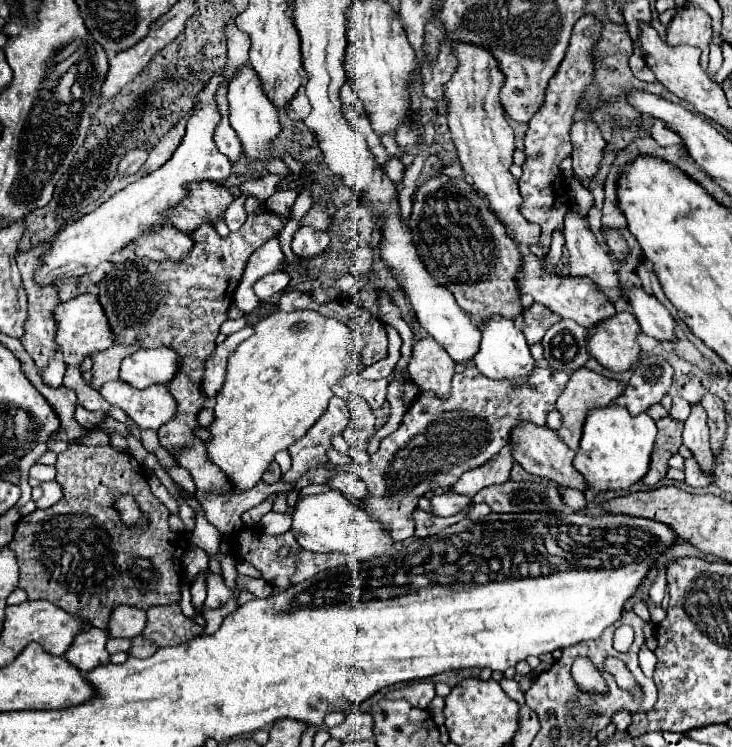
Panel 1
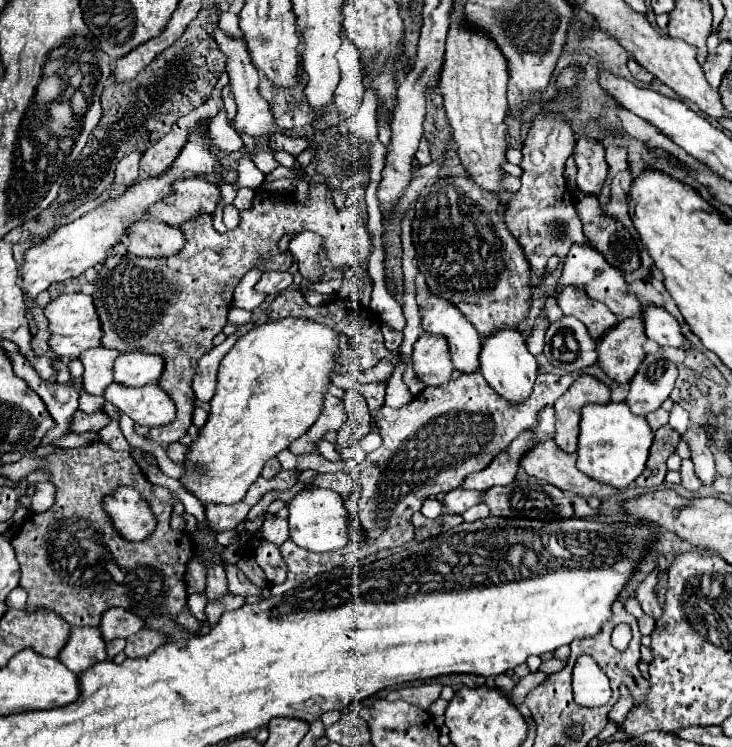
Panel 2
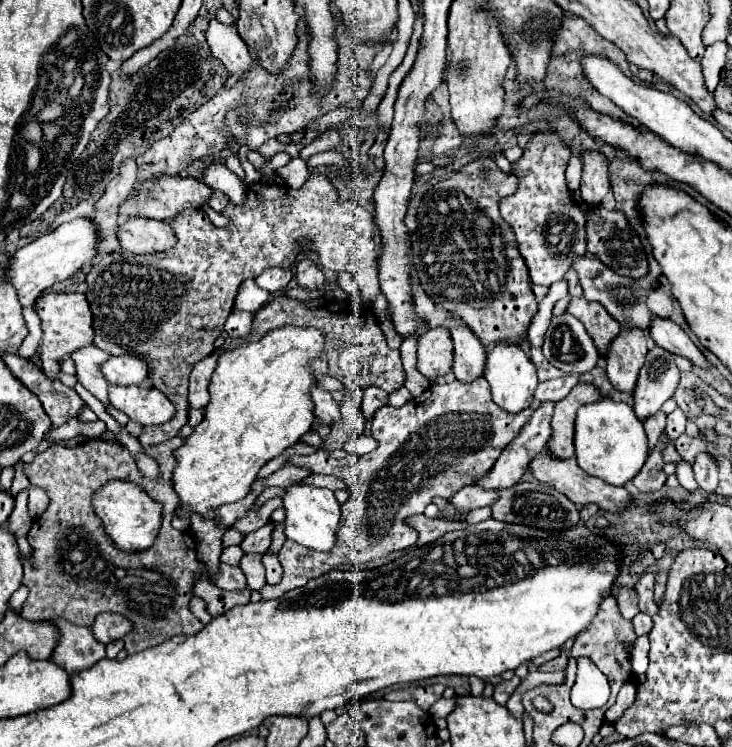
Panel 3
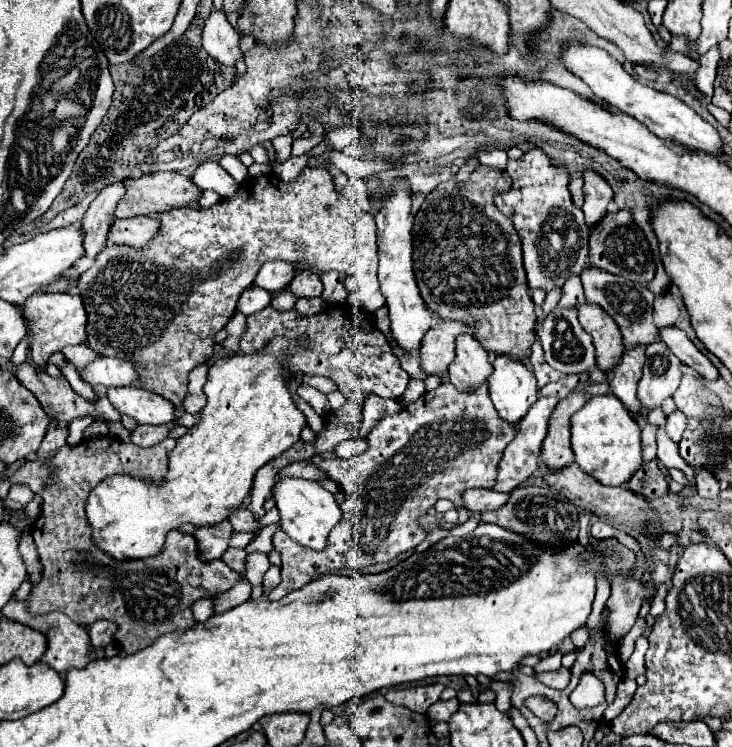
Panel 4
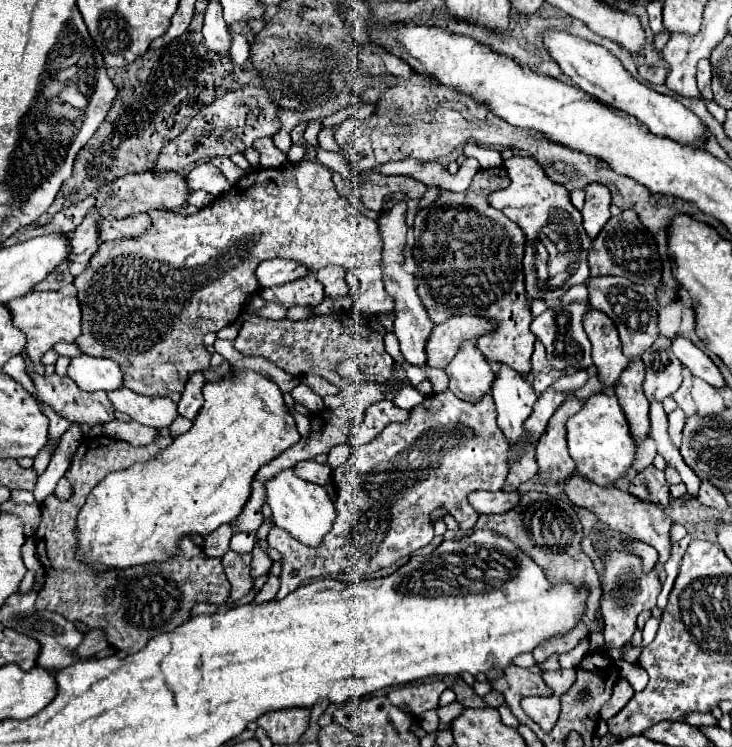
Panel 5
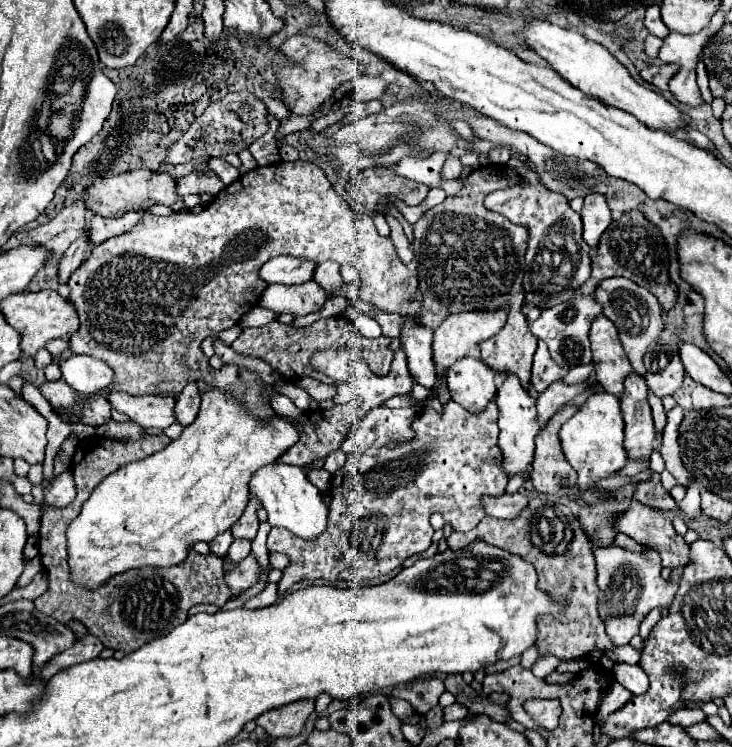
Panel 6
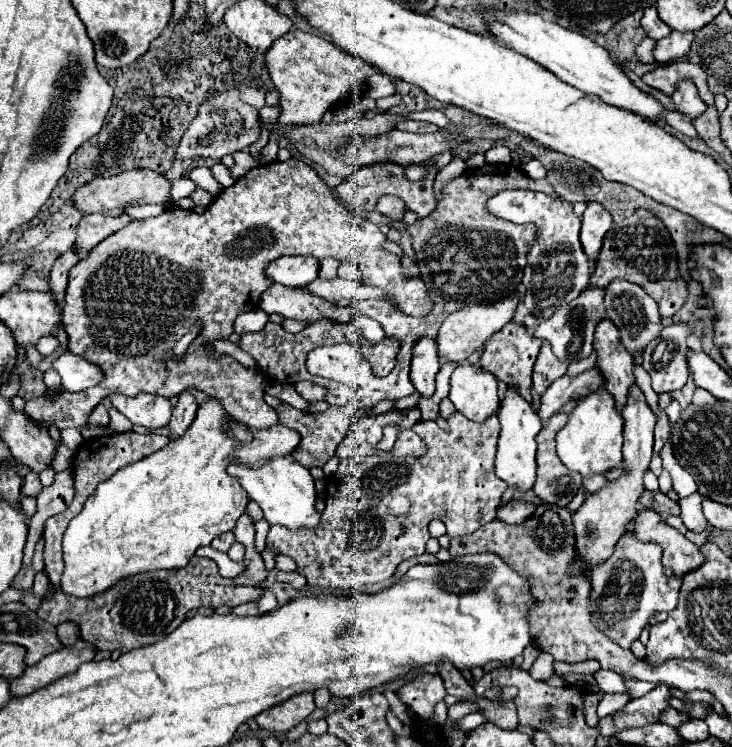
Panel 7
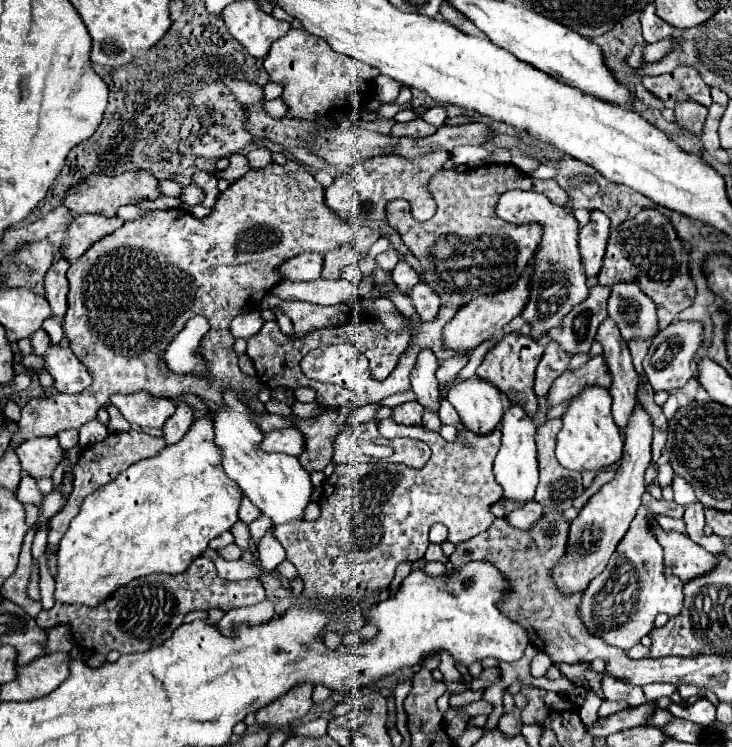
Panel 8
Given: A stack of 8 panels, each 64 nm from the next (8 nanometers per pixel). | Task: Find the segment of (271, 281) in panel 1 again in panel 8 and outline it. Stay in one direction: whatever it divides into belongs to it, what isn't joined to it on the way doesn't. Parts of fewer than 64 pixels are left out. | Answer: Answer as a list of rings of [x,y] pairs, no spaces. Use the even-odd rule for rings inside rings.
[[[300,254],[294,256],[292,260],[286,260],[278,274],[282,280],[292,280],[292,282],[308,282],[320,278],[322,272],[322,256],[320,254]]]

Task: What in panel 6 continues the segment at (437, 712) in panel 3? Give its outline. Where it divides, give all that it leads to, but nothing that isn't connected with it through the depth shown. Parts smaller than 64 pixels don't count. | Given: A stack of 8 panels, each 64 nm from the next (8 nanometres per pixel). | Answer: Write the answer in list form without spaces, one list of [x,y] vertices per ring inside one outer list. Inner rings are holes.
[[[452,704],[448,708],[444,708],[444,722],[450,720],[462,720],[464,716],[468,716],[468,708],[462,704]]]

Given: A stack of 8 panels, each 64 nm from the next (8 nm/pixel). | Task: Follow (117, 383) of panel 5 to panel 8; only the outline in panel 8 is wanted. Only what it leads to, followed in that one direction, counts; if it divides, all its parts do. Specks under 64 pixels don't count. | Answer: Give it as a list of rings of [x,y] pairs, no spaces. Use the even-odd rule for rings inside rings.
[[[52,344],[44,360],[48,372],[56,380],[54,388],[58,392],[74,394],[74,392],[82,392],[92,384],[92,374],[88,372],[88,368],[84,368],[84,364],[80,364],[80,360],[76,360],[74,352],[68,346]]]

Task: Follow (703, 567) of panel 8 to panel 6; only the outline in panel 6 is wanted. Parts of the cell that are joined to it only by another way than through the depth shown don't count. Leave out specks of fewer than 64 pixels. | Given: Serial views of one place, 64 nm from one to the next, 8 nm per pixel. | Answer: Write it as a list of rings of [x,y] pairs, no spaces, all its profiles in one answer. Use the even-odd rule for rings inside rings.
[[[630,500],[628,512],[616,516],[616,530],[656,550],[666,568],[688,562],[688,544],[674,532],[672,522],[658,508],[648,508],[638,500]]]

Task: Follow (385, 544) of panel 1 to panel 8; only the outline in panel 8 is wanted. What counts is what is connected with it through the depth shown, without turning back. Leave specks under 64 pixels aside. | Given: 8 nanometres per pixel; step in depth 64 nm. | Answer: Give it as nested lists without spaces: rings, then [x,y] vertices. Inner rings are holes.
[[[224,390],[224,400],[226,408],[214,408],[214,432],[216,444],[224,452],[224,472],[274,524],[304,520],[304,510],[310,504],[310,496],[314,490],[310,482],[310,472],[300,466],[296,456],[262,452],[258,448],[262,432],[254,426],[246,406],[240,404],[236,394],[230,390]]]

